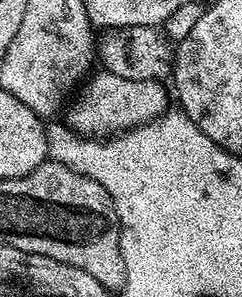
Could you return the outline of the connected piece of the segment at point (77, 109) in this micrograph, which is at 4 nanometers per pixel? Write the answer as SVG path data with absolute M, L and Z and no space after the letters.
M104 71L95 73L80 86L79 92L68 106L70 109L67 124L74 133L82 137L108 139L126 129L138 129L140 125L152 125L162 113L170 108L170 90L168 88L165 90L166 86L160 81L123 79L123 75Z

